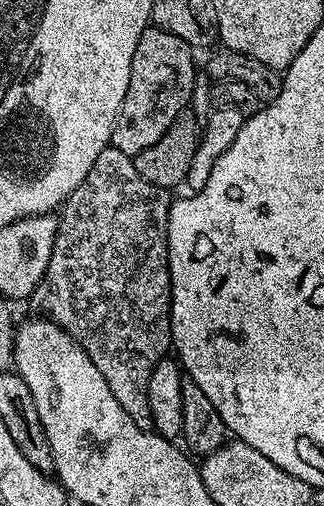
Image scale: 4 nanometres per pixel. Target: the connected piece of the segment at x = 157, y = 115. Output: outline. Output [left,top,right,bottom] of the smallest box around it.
[110,27,195,158]

